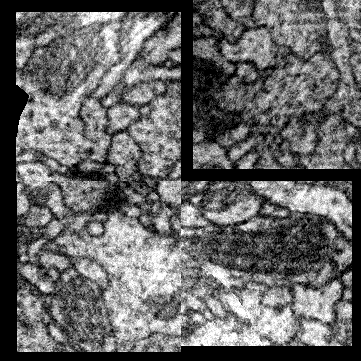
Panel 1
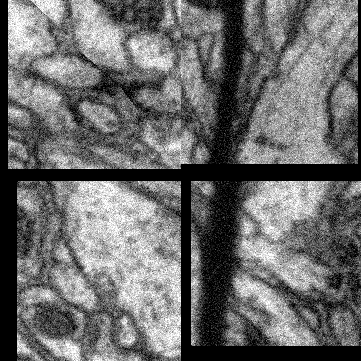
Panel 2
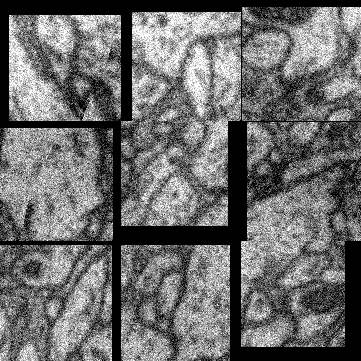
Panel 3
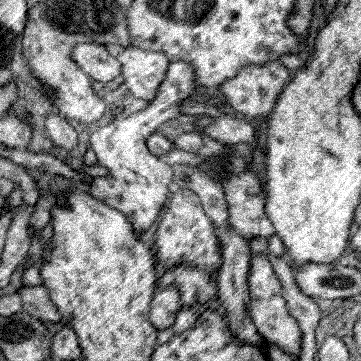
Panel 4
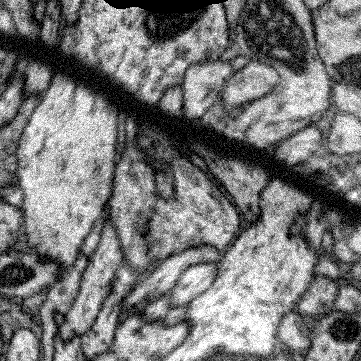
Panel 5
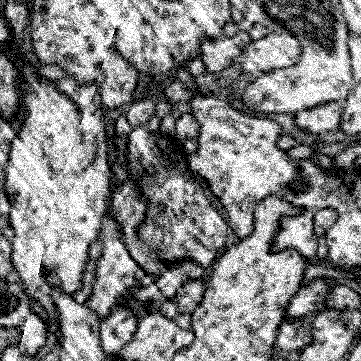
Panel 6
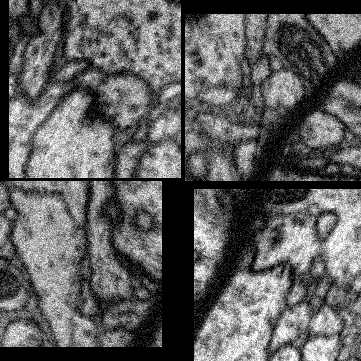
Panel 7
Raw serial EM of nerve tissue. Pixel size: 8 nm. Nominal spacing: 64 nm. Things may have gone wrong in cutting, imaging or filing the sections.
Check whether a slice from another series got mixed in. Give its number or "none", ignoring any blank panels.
1

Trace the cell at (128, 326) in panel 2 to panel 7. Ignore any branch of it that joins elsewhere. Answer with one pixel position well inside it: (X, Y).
(286, 360)

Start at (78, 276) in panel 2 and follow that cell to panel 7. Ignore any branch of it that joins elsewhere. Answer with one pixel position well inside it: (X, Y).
(294, 323)

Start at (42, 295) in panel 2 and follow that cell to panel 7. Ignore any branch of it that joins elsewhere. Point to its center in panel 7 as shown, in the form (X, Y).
(326, 322)

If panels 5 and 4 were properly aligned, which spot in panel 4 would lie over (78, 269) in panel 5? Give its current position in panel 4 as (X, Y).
(285, 277)

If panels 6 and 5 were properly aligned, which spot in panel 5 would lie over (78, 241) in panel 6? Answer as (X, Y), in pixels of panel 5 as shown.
(74, 239)

